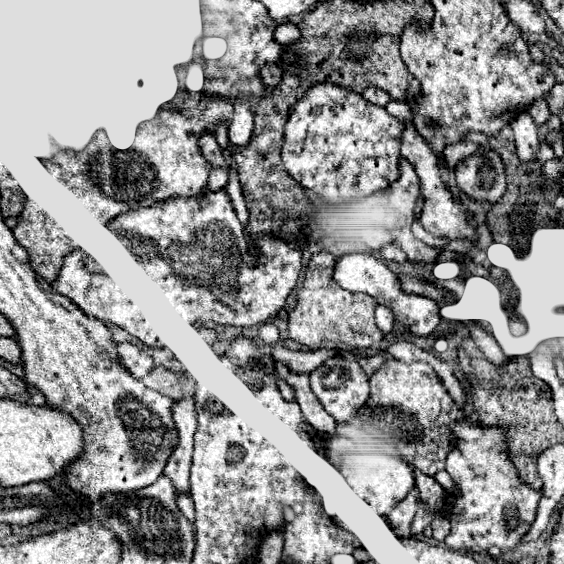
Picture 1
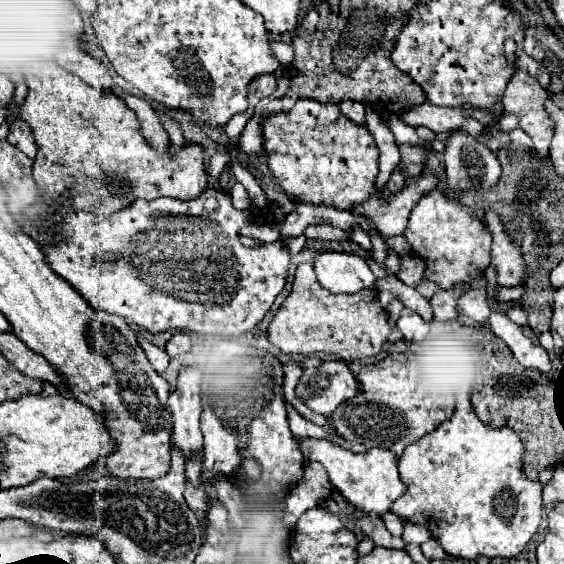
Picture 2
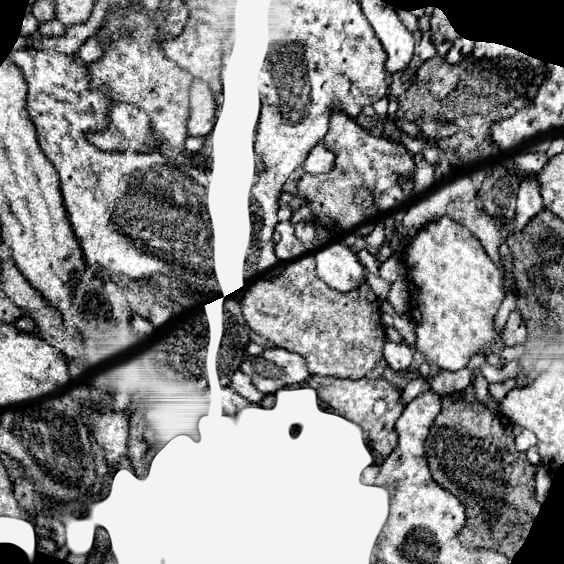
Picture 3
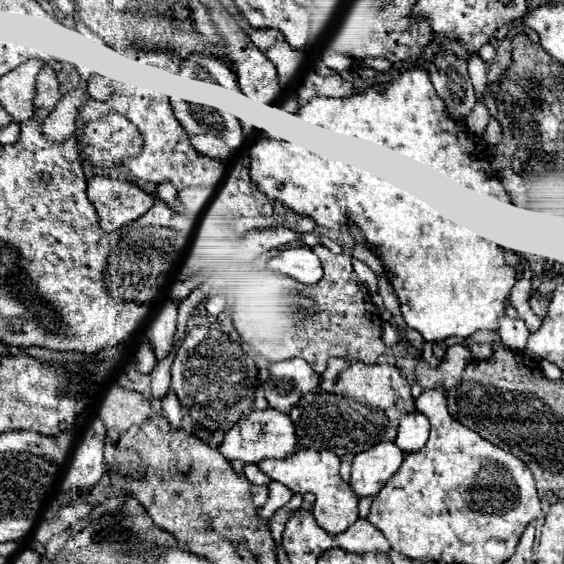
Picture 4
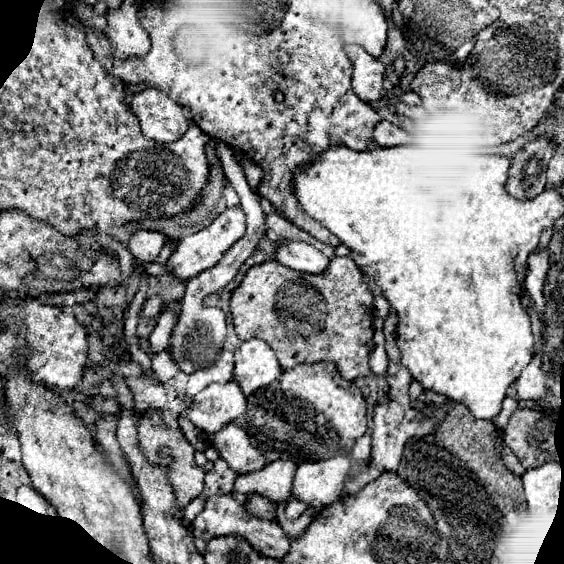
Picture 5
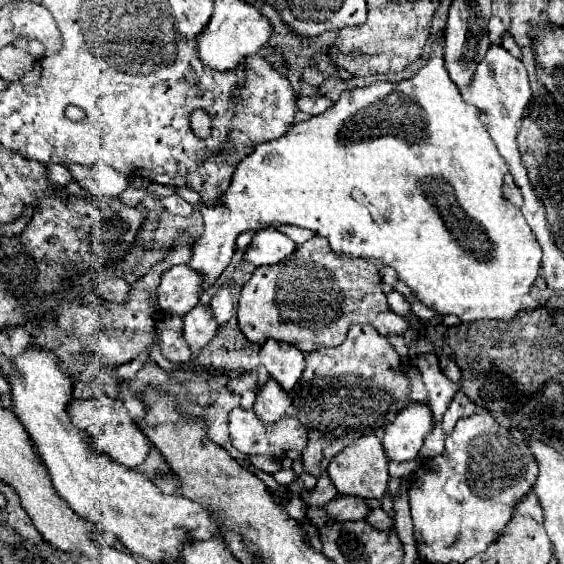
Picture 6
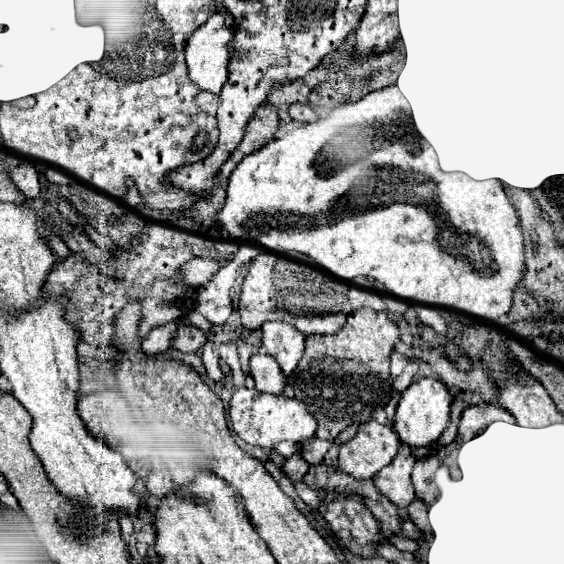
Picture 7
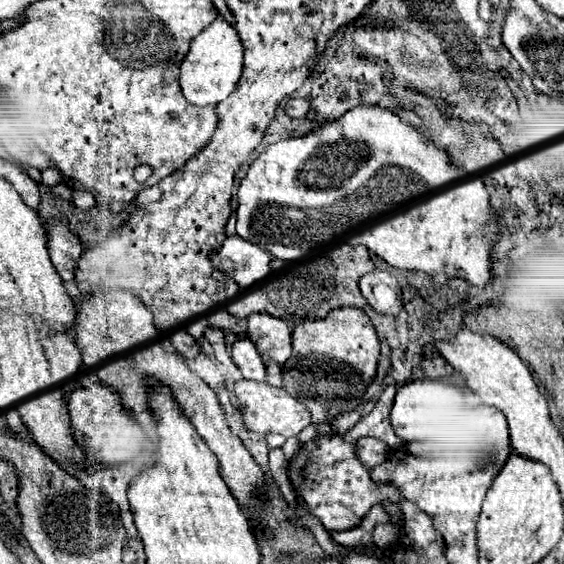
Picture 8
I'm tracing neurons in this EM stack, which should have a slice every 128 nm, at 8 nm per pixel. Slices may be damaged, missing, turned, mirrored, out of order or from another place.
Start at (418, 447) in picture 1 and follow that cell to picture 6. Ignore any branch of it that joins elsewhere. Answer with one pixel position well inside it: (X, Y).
(355, 390)

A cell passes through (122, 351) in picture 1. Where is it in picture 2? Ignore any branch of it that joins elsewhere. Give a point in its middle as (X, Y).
(159, 359)

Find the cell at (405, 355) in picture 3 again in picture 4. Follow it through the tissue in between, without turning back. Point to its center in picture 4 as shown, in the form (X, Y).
(391, 334)

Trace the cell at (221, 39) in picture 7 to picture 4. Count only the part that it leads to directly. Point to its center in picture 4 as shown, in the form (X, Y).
(260, 4)

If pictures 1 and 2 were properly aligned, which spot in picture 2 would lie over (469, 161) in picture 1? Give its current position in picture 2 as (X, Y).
(460, 170)

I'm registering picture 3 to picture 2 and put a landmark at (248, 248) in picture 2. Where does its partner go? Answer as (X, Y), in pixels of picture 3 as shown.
(281, 249)

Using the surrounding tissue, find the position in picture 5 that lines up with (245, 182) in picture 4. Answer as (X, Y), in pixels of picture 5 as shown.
(309, 178)

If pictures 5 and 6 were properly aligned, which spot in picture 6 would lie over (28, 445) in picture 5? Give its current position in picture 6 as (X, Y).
(117, 535)

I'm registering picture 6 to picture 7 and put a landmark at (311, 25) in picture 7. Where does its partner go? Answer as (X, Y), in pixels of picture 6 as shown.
(314, 17)

